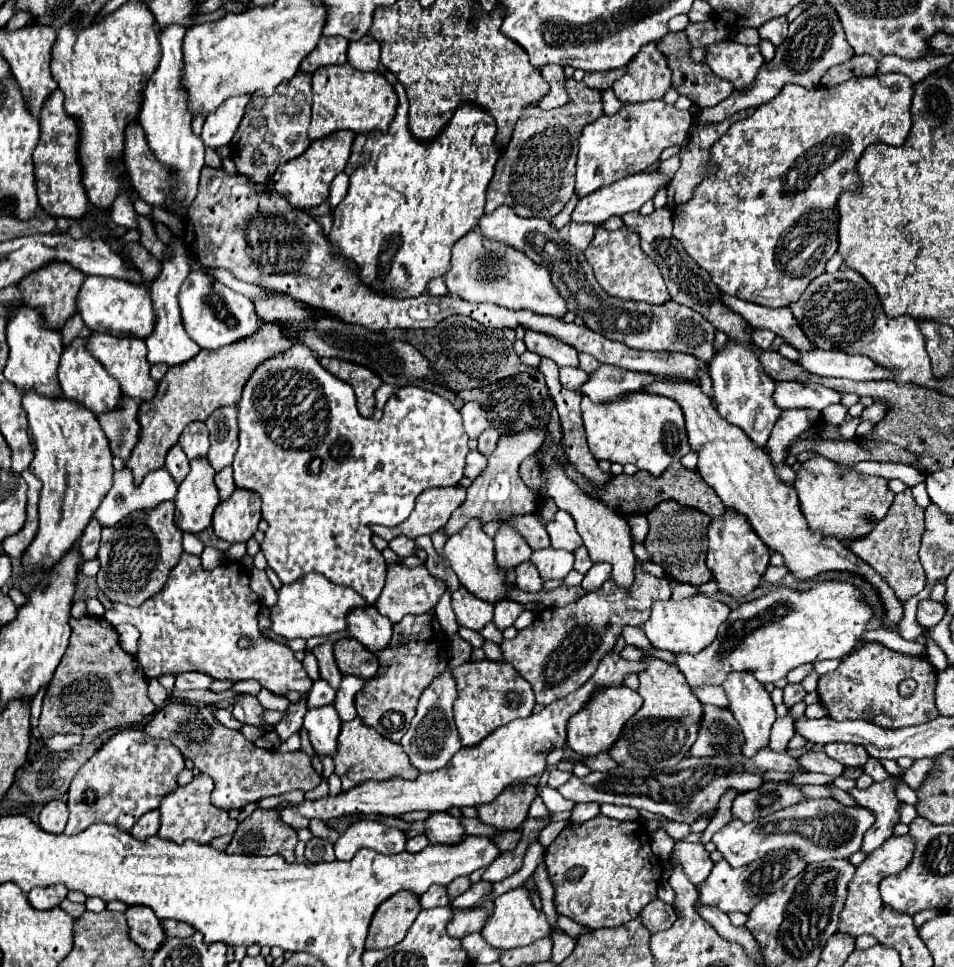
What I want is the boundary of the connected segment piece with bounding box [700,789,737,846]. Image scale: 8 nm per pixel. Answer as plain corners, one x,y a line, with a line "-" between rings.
734,789
728,790
722,796
719,802
718,811
714,819
711,820
711,822
705,829
702,839
700,840
700,843
702,843
702,845
705,846
708,842
710,842
714,833
716,833
716,831
719,831
724,825
732,820
731,806
732,801
736,796
737,792

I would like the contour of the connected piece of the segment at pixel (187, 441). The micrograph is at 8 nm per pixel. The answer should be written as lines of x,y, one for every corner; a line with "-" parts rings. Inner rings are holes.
196,421
196,423
190,423
184,429
184,433
180,435
178,445
184,449
184,453
186,453
188,459
198,459
198,457
204,457
208,453
208,447
210,447
208,435
210,433
208,433
206,425

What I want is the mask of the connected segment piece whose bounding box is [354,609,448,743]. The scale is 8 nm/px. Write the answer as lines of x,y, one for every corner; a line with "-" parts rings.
434,609
422,615
406,615
402,621
394,623
392,641
378,653
378,657
386,671
366,681
356,693
356,711
366,725
380,731
380,735
390,741
400,743
416,713
420,693
448,667
448,635
442,631

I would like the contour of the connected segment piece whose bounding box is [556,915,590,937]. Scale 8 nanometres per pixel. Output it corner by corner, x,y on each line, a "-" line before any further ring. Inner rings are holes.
558,915
558,921
556,921
556,925
564,931
564,933
568,933
570,937
576,937
576,935
584,935
584,933
588,933
590,929
586,929
586,927
582,927
582,925
578,925
574,919
570,919
570,917
564,917
564,915

